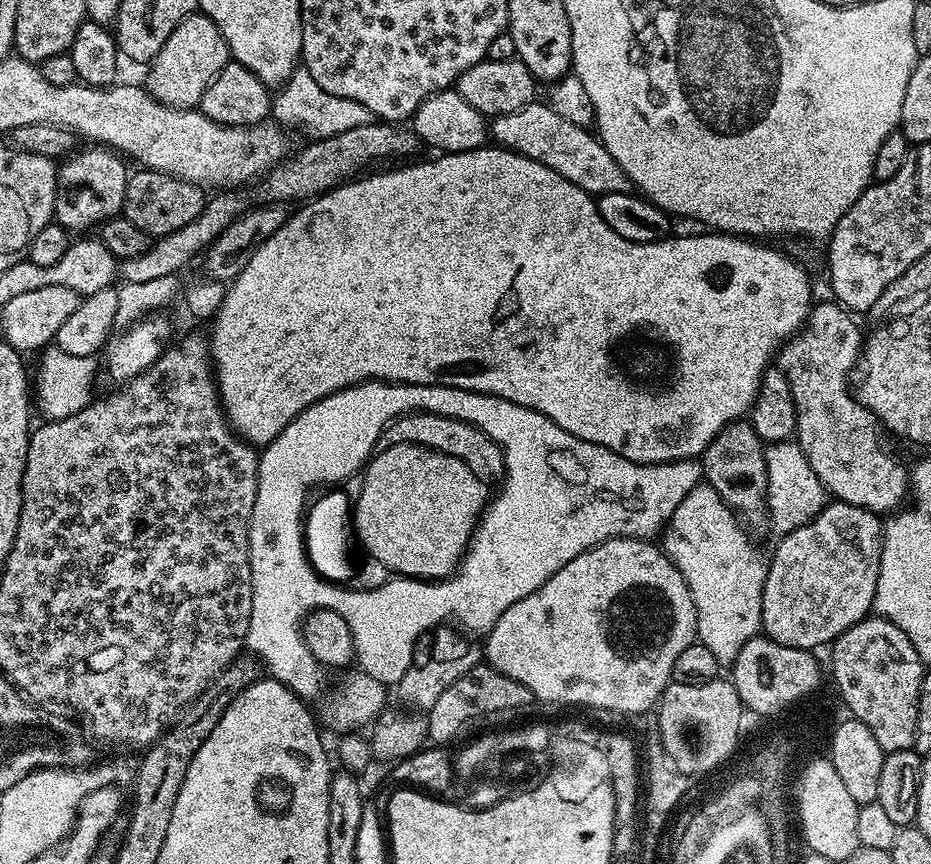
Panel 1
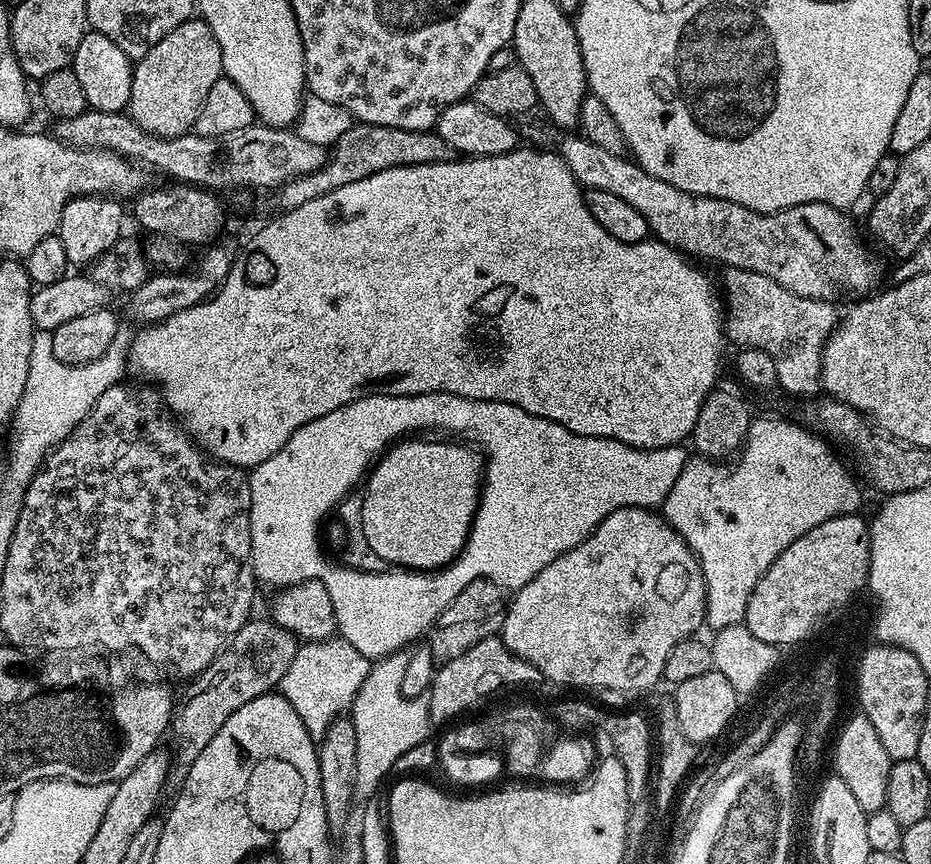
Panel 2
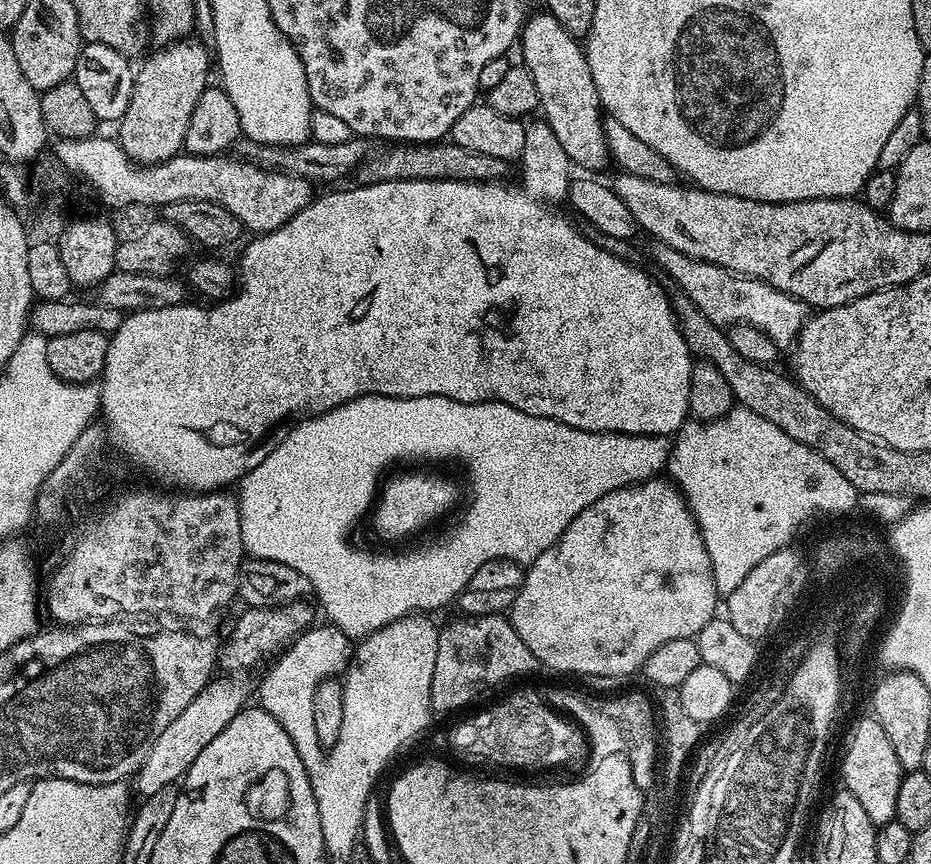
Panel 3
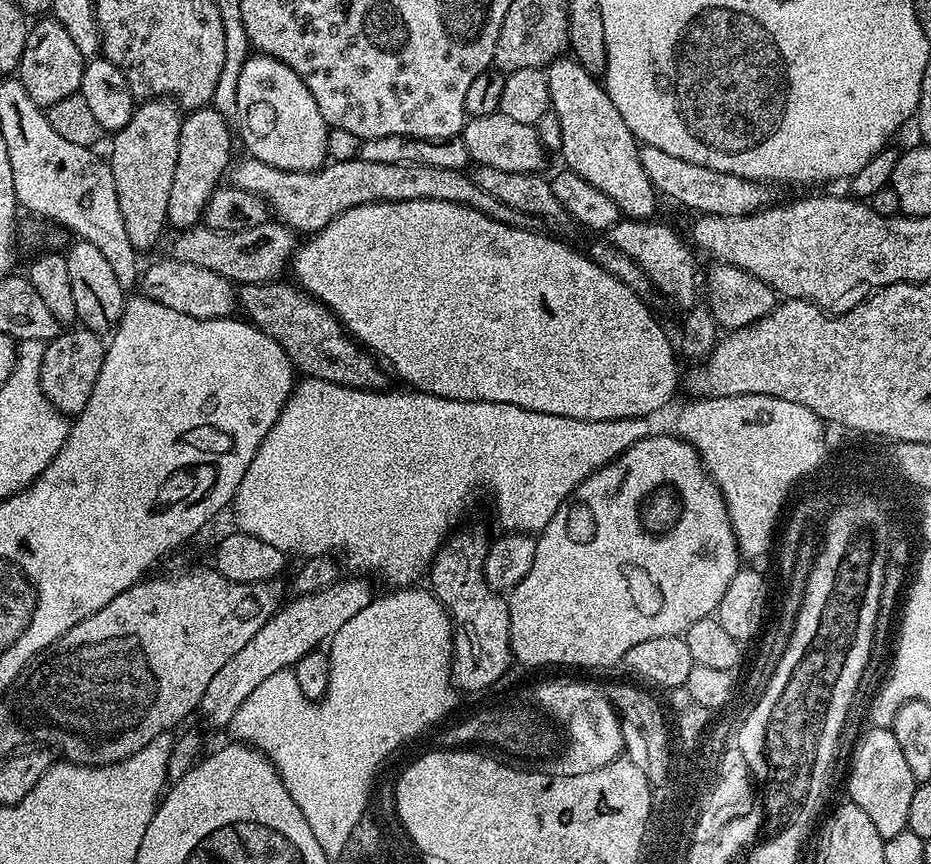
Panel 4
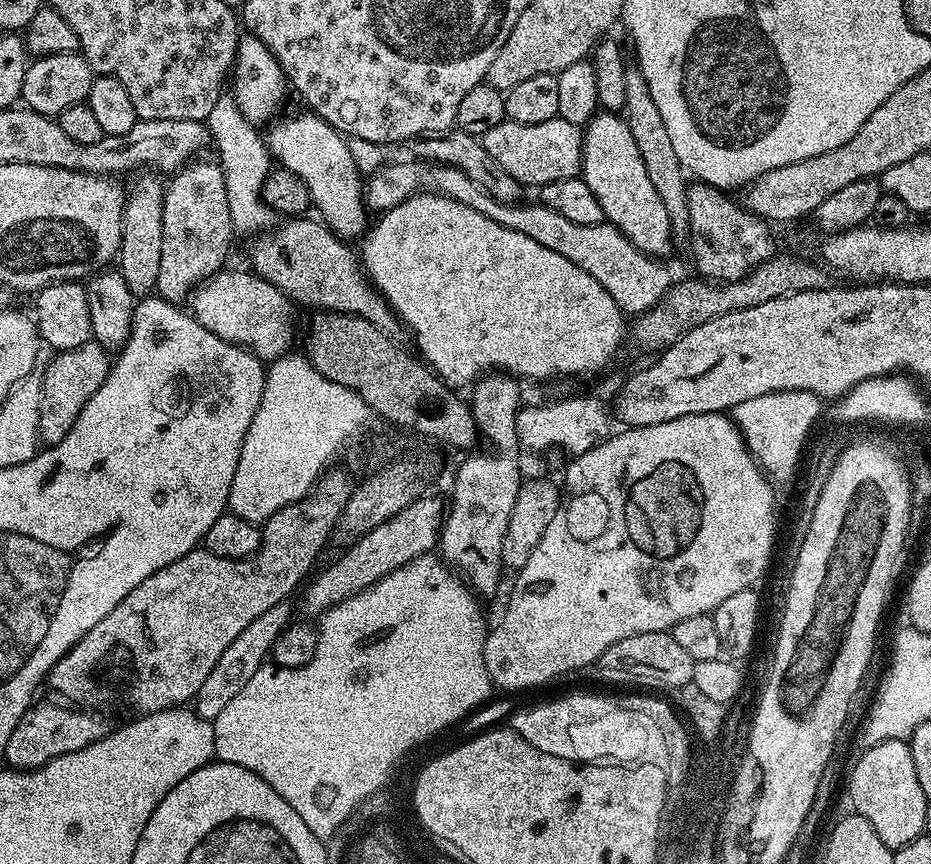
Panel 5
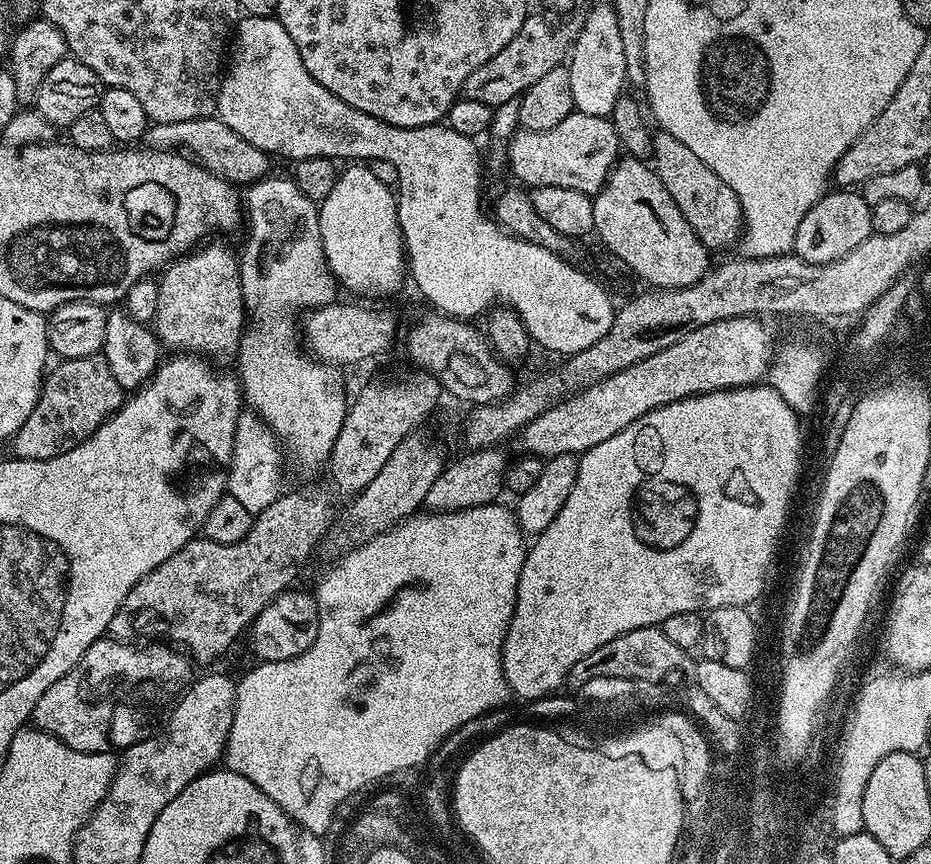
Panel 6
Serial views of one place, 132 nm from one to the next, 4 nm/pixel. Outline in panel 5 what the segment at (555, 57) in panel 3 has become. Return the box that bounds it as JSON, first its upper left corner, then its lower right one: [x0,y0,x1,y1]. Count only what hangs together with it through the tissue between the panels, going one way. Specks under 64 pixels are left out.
[582,110,674,258]

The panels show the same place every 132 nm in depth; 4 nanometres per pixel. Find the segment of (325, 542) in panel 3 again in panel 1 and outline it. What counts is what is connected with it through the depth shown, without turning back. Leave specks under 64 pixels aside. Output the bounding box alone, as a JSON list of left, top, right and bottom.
[246,380,702,690]

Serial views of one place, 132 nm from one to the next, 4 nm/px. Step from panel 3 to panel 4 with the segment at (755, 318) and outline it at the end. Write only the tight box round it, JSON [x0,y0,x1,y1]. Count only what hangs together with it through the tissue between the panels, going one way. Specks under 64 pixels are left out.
[606,218,702,310]

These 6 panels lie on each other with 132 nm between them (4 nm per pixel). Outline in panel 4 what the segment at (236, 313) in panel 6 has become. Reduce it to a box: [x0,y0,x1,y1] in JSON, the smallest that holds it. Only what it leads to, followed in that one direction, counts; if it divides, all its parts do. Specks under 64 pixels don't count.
[168,106,234,226]

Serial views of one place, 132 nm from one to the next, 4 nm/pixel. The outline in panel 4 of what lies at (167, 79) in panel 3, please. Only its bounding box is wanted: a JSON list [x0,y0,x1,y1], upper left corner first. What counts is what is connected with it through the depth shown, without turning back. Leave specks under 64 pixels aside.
[110,98,181,250]

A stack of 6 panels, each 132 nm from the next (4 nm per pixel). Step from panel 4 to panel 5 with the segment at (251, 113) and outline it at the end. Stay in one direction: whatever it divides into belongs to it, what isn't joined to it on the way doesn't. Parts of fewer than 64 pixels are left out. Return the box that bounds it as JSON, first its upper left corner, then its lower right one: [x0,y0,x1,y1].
[266,110,370,238]

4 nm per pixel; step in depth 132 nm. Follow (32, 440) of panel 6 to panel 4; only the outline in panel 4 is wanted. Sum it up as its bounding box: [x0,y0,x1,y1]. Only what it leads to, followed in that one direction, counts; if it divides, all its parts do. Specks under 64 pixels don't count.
[40,326,105,418]

